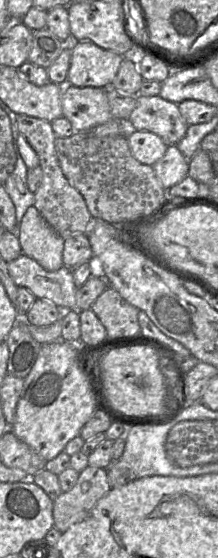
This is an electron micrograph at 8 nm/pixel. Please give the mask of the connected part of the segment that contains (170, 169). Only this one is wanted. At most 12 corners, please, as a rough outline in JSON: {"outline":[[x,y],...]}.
{"outline":[[176,145],[152,167],[163,188],[188,176],[189,160]]}

